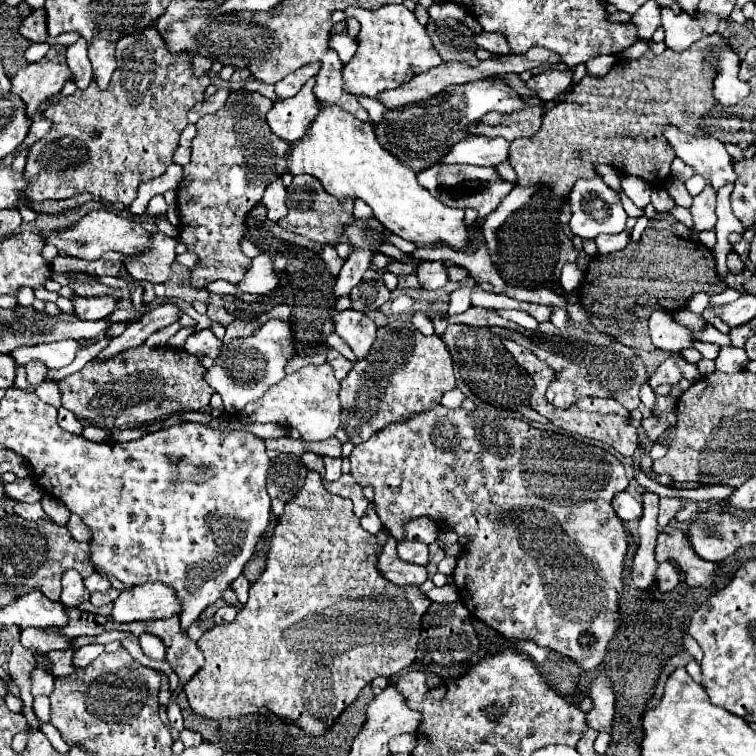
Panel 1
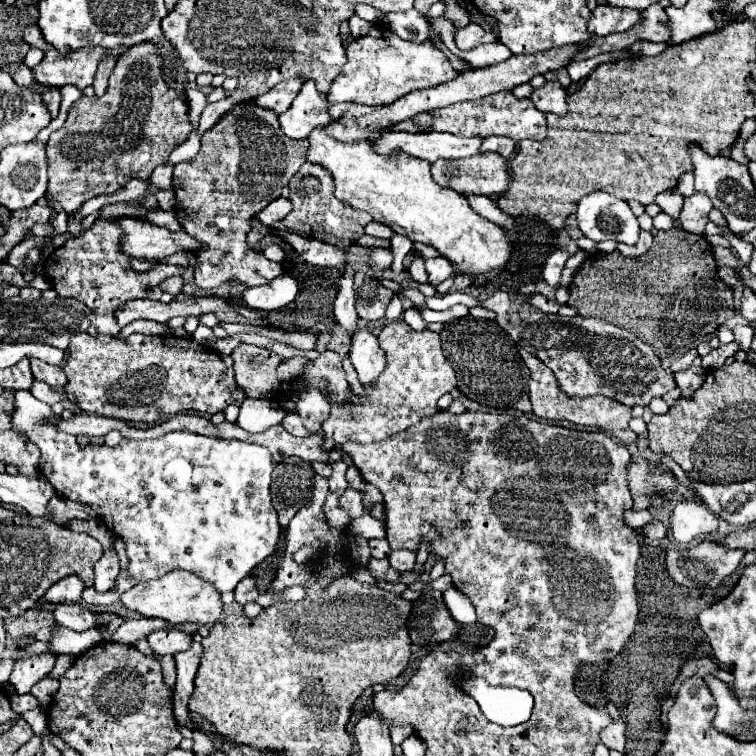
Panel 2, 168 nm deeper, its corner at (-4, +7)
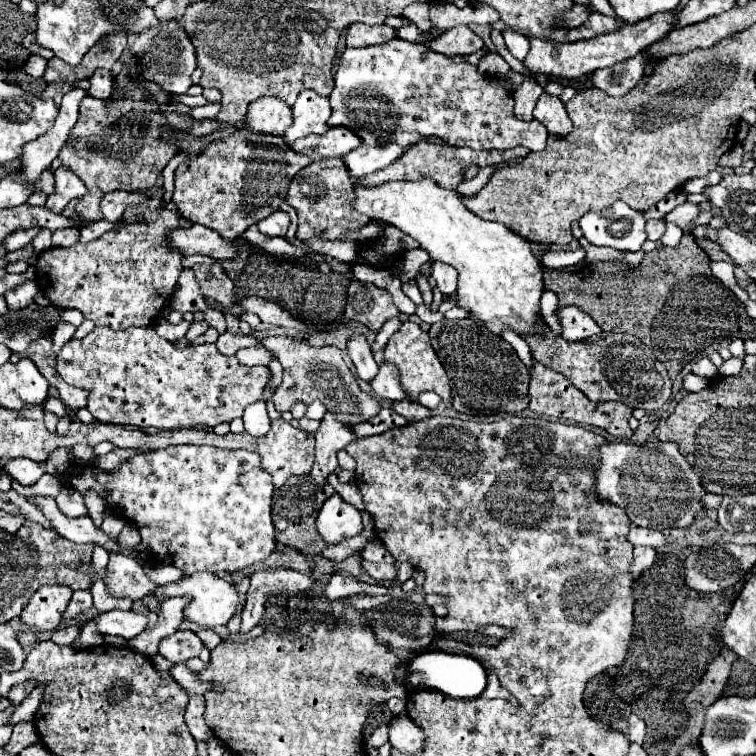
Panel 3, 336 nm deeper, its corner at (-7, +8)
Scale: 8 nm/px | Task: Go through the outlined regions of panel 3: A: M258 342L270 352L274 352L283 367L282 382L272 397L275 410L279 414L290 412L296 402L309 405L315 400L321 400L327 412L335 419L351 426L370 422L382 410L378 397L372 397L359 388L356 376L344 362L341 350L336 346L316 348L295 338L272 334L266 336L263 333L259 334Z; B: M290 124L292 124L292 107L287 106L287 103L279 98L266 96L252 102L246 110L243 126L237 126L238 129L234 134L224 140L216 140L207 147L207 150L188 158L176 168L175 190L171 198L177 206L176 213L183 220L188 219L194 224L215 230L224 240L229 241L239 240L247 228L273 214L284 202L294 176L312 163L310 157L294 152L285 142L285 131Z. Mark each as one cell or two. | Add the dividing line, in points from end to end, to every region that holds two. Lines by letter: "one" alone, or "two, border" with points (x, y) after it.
A: one
B: two, border (244, 126), (249, 135), (260, 133), (283, 137)

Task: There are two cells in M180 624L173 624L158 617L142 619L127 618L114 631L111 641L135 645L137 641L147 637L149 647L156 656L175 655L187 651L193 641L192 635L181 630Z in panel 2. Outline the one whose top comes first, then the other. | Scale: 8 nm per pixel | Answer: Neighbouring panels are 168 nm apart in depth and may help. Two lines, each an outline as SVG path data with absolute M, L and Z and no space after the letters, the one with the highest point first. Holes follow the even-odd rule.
M142 617L142 619L127 618L126 621L124 621L124 623L122 623L120 627L116 629L116 631L114 631L111 641L135 645L137 641L147 637L150 632L174 628L179 630L182 629L180 624L173 624L166 620L160 620L158 617Z
M179 629L156 630L147 635L149 647L156 656L175 655L187 651L193 641L192 635Z

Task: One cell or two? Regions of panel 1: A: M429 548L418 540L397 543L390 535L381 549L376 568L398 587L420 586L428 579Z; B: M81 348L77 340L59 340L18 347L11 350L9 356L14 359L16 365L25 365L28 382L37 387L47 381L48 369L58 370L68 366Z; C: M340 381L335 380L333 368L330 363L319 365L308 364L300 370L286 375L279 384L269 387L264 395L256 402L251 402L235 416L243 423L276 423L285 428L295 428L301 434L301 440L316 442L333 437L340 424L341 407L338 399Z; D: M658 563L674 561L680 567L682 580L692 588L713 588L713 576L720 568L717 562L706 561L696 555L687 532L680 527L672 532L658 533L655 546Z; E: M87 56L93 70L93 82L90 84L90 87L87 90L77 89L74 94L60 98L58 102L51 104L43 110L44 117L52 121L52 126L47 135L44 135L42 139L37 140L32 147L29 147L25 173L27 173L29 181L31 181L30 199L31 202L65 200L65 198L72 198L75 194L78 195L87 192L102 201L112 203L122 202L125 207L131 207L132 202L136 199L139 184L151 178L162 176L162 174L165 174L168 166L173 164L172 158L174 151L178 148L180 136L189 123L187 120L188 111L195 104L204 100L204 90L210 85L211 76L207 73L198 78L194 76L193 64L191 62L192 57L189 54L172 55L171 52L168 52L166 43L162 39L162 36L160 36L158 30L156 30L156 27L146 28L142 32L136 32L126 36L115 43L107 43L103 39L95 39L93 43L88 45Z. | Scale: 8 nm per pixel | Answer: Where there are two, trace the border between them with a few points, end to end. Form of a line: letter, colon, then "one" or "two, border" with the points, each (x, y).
A: two, border (397, 543), (396, 556), (399, 559), (404, 562), (418, 563), (425, 567)
B: two, border (25, 365), (31, 360), (39, 360), (47, 369)
C: one
D: one
E: two, border (115, 43), (114, 56), (116, 66), (111, 73), (106, 89), (101, 90), (93, 82)

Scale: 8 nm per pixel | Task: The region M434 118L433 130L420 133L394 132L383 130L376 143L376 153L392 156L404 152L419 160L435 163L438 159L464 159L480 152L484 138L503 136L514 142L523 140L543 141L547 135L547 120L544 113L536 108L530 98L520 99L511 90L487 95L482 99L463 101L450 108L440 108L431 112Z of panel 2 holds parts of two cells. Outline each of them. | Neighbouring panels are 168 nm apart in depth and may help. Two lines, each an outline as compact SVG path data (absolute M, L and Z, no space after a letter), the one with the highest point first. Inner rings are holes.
M511 90L487 95L480 100L456 103L450 108L436 109L431 113L435 116L433 130L459 135L459 137L503 136L519 142L523 140L543 141L547 135L545 114L536 108L530 98L520 99Z
M383 130L376 143L376 153L392 156L395 152L404 152L419 160L435 163L438 159L464 159L480 152L484 138L459 137L447 132L429 130L420 133L394 132Z

